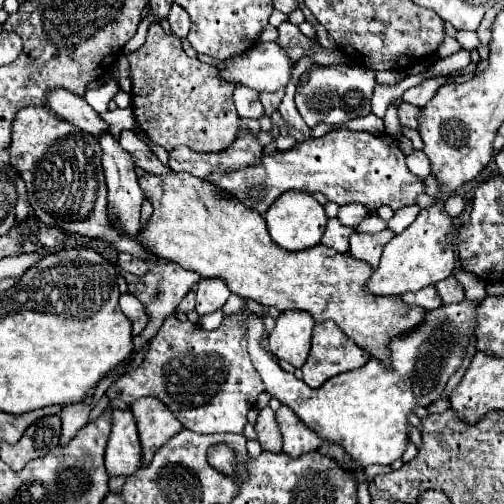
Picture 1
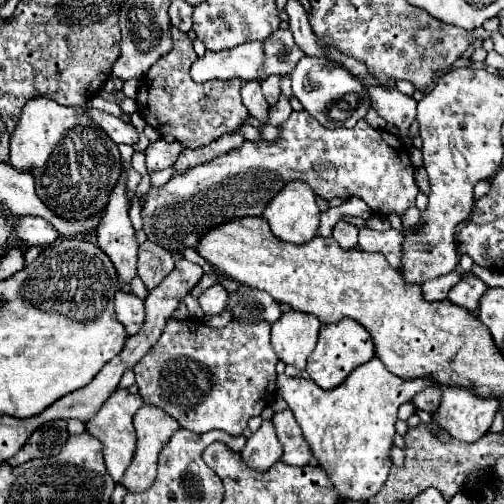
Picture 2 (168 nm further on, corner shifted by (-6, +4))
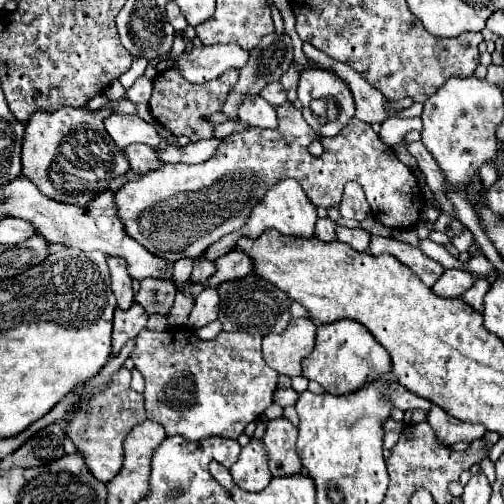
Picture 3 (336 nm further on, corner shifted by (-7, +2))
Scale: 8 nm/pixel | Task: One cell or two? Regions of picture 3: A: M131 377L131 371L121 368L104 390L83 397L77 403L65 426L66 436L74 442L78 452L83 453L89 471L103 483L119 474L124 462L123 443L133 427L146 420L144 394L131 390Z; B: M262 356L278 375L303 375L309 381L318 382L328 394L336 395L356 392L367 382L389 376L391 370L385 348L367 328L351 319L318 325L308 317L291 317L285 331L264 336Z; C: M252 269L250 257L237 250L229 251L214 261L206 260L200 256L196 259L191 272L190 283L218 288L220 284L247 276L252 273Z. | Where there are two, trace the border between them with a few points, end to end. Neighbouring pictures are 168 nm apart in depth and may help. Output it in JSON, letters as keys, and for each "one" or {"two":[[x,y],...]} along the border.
{"A":"one","B":{"two":[[318,325],[312,349],[301,361],[302,374]]},"C":{"two":[[214,261],[215,271],[205,282],[205,285]]}}

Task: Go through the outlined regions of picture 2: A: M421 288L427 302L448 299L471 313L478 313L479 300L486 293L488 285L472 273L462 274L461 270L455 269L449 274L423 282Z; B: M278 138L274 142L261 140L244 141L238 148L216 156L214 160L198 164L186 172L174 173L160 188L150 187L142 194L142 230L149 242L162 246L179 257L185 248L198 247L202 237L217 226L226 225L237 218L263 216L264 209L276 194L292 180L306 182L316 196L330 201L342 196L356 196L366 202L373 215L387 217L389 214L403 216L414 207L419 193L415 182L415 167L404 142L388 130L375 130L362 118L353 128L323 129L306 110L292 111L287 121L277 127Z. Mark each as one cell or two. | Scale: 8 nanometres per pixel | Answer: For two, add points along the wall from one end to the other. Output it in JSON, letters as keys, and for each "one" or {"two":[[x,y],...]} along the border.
{"A":{"two":[[463,274],[447,293],[447,298]]},"B":"one"}

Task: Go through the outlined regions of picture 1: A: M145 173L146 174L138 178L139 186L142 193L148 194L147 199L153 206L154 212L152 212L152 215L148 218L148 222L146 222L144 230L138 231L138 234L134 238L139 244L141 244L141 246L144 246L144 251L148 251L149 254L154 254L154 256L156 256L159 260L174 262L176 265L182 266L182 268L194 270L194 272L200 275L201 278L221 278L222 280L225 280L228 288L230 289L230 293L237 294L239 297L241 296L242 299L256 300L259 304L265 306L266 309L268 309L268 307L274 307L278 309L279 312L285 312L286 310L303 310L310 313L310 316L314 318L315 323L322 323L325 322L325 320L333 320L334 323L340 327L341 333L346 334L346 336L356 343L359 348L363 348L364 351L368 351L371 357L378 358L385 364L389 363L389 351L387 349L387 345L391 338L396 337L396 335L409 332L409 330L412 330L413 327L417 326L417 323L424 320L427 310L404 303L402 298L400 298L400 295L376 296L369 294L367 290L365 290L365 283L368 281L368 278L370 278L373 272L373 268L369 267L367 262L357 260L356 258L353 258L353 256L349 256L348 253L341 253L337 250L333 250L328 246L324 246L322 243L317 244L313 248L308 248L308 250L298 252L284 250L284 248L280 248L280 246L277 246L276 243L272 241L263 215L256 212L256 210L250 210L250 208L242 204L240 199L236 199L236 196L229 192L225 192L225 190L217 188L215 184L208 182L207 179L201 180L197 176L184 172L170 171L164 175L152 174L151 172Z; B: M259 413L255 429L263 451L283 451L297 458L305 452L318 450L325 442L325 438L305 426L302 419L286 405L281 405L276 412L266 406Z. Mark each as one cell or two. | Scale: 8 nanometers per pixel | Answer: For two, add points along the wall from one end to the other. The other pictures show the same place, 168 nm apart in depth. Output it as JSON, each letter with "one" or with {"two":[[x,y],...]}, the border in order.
{"A":"one","B":{"two":[[275,412],[275,420],[279,426],[282,438],[282,450]]}}

